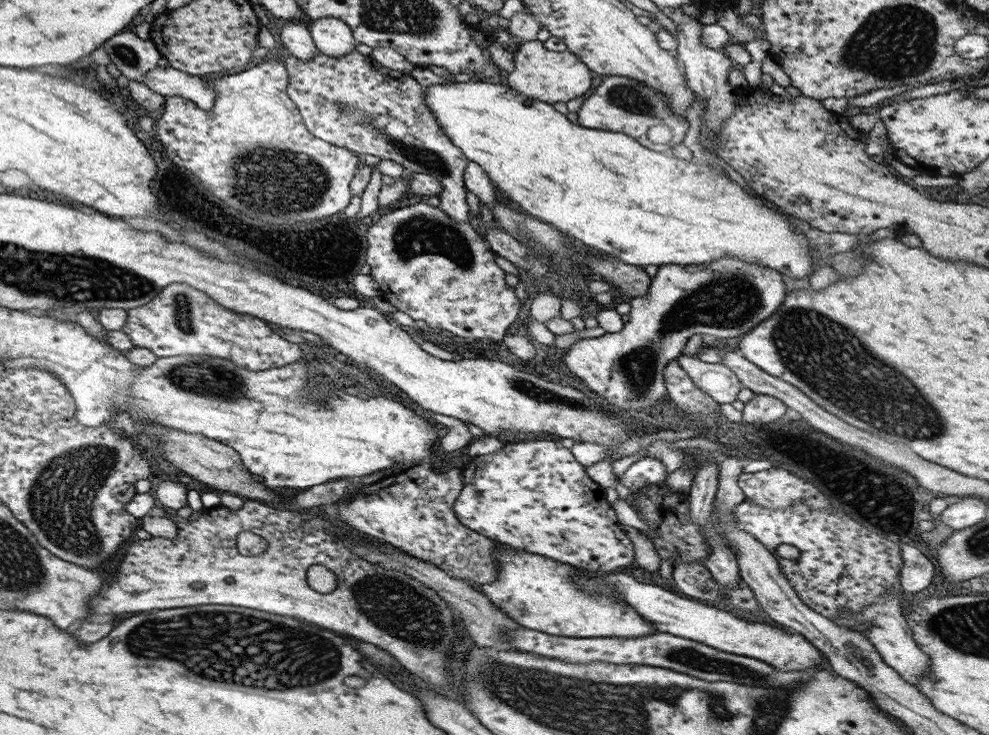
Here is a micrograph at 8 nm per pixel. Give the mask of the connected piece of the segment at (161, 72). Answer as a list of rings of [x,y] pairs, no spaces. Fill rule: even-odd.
[[[169,65],[165,68],[155,66],[143,74],[143,84],[149,90],[157,91],[164,97],[187,98],[194,102],[200,110],[209,110],[213,103],[213,89],[199,76],[193,76],[180,70],[171,68]]]

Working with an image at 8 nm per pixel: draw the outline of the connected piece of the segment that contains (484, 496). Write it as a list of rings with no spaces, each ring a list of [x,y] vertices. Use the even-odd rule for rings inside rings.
[[[532,440],[532,441],[520,441],[518,443],[505,444],[503,447],[492,454],[485,454],[484,456],[475,456],[470,459],[463,459],[459,464],[460,476],[463,486],[461,491],[457,495],[455,501],[453,501],[453,515],[465,528],[490,538],[494,542],[501,543],[510,548],[515,548],[519,551],[525,551],[531,554],[541,555],[553,559],[554,561],[565,563],[579,569],[585,569],[587,571],[600,571],[601,573],[608,573],[614,568],[626,566],[633,561],[633,544],[629,542],[629,539],[623,534],[622,528],[614,516],[613,509],[609,506],[609,503],[605,500],[605,492],[602,487],[593,483],[586,475],[584,467],[578,464],[571,452],[567,448],[563,447],[561,443],[551,440]]]

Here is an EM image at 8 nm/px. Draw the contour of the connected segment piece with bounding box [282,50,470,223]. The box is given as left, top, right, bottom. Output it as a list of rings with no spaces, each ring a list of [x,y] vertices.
[[[355,50],[339,58],[331,58],[327,54],[316,52],[309,62],[301,62],[289,55],[283,58],[282,64],[287,71],[285,93],[293,101],[305,128],[315,138],[350,150],[358,157],[371,154],[383,160],[398,162],[405,172],[417,172],[435,177],[441,183],[441,192],[437,196],[440,200],[439,210],[448,214],[455,222],[467,223],[470,212],[465,203],[466,190],[463,182],[466,158],[461,149],[441,134],[437,120],[425,103],[423,88],[407,72],[383,68],[370,55],[364,56]]]

